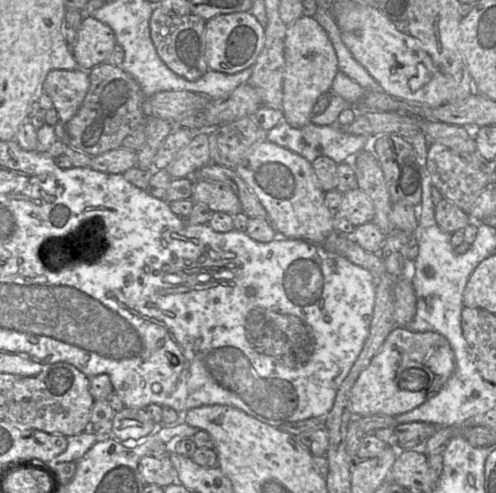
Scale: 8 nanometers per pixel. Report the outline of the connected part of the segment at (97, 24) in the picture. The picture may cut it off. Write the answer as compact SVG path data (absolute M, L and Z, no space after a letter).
M93 17L83 19L71 52L81 70L90 71L106 63L116 45L116 37L110 26Z

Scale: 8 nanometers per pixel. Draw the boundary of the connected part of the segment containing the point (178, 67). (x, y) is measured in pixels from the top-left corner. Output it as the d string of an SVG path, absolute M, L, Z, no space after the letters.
M155 8L150 18L150 35L157 54L170 70L189 81L198 80L209 69L204 50L206 22L194 14L170 17L160 8Z

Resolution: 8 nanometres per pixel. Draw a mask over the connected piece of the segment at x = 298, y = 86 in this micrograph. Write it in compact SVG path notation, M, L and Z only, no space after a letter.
M307 16L287 25L284 57L283 120L292 127L300 128L311 123L312 109L317 100L331 93L333 80L339 71L338 60L326 31L313 17Z

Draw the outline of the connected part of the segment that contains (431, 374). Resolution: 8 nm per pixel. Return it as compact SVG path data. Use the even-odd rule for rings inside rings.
M396 326L368 367L360 373L350 391L352 416L397 416L409 412L435 396L454 373L455 366L453 350L443 335L433 331L413 332L407 327Z

